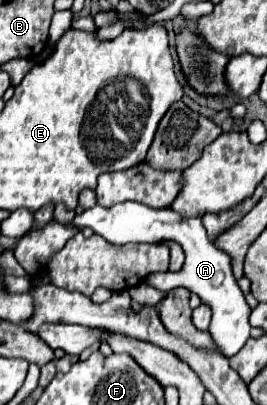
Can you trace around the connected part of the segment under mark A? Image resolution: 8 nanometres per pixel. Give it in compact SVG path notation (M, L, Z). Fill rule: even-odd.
M129 200L129 202L115 204L111 208L93 206L81 214L77 214L73 218L73 224L77 228L89 226L95 234L107 238L113 244L158 243L162 240L179 242L185 250L185 264L179 270L179 274L149 274L145 282L161 292L169 292L175 286L185 286L187 290L195 292L201 298L201 302L207 302L213 310L209 332L217 344L217 350L223 356L231 358L245 346L245 342L249 340L249 330L251 330L251 324L249 324L251 308L231 272L231 256L227 252L219 250L207 238L201 218L183 218L177 212L173 212L171 208L159 210L159 208L151 208L141 202Z

